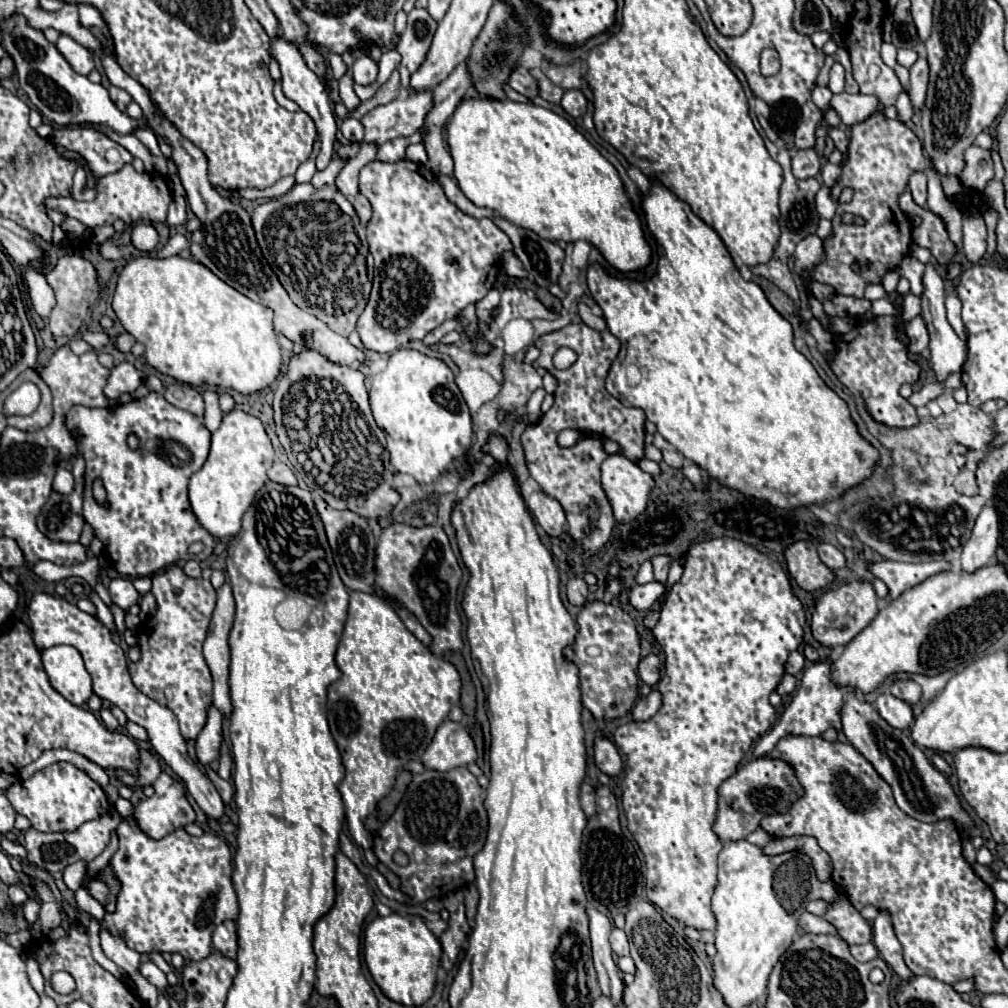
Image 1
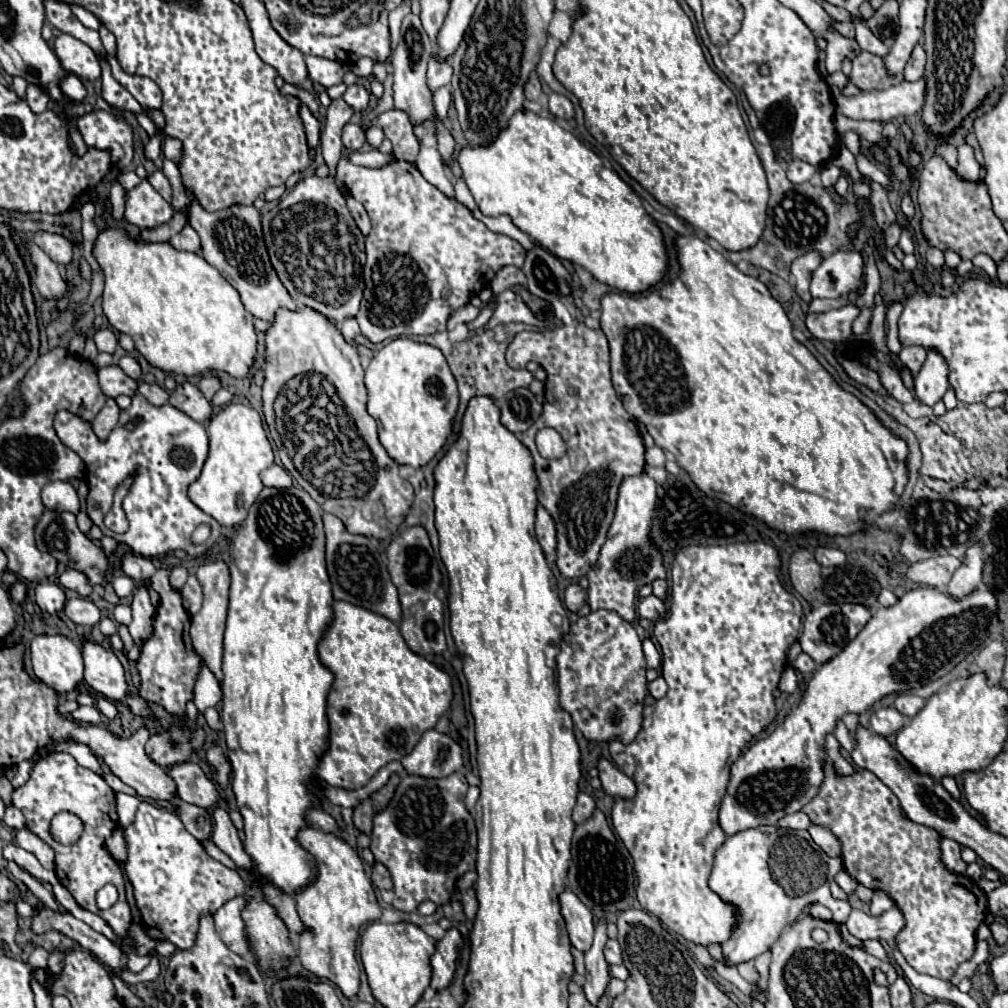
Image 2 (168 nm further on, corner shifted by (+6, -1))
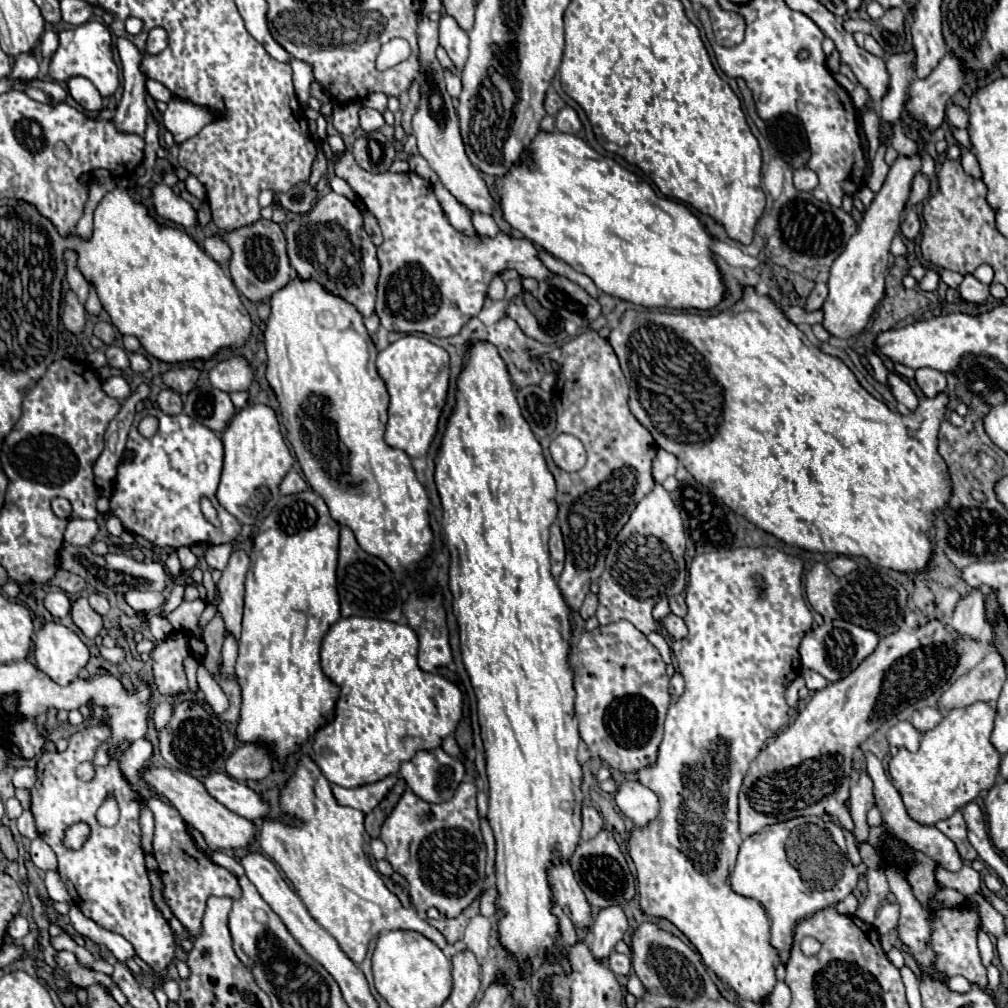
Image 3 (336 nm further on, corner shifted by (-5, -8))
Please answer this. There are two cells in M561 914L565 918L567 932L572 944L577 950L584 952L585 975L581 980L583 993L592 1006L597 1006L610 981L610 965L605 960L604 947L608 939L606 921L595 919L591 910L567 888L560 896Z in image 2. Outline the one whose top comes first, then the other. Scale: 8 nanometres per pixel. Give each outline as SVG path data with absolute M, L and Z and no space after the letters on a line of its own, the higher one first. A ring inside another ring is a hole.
M567 888L561 893L560 904L572 947L581 952L588 952L590 945L593 944L597 919L591 910Z
M596 921L593 944L584 952L585 975L581 980L583 993L592 1006L597 1006L610 981L610 965L605 960L604 947L608 939L606 921Z

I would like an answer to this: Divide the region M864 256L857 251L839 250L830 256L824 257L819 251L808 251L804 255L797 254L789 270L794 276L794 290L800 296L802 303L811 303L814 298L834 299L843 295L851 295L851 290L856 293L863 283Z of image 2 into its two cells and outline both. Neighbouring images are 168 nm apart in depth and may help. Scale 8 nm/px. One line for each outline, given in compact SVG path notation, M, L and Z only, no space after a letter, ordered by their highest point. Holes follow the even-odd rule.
M839 250L823 257L821 265L812 271L812 298L834 299L856 293L863 283L864 256L857 251Z
M808 251L804 255L797 254L790 263L789 270L794 276L794 290L797 291L802 303L809 304L814 300L810 293L812 271L815 271L818 265L821 265L823 257L819 251Z

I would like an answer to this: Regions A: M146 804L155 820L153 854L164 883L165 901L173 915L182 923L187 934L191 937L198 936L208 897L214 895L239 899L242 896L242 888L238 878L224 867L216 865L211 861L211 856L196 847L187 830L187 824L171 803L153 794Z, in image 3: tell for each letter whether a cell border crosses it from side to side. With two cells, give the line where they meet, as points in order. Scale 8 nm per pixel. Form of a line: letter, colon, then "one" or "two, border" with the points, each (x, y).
A: one

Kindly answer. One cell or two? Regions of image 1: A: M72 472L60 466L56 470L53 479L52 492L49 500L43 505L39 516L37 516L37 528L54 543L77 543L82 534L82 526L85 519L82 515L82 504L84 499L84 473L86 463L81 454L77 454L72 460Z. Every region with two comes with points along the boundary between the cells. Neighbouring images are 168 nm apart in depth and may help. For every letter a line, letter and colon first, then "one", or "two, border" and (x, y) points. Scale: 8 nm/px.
A: two, border (72, 472), (74, 486), (71, 492), (61, 494), (56, 490), (52, 491)

